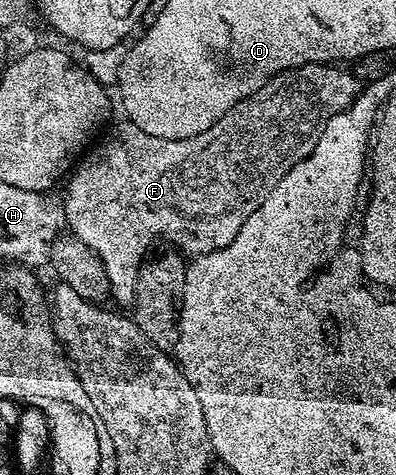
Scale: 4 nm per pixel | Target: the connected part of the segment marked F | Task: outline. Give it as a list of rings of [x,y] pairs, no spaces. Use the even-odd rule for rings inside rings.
[[[325,62],[294,66],[291,70],[285,70],[284,73],[270,78],[259,90],[253,90],[244,100],[240,100],[232,108],[228,108],[228,112],[224,112],[224,116],[217,118],[207,130],[196,136],[188,136],[184,140],[164,140],[160,136],[148,136],[148,132],[136,128],[129,120],[122,120],[119,126],[112,127],[102,139],[99,137],[81,155],[80,161],[73,167],[69,177],[65,179],[66,198],[63,197],[61,203],[66,213],[69,233],[75,234],[80,240],[84,240],[84,244],[88,244],[90,251],[95,254],[106,269],[106,276],[110,285],[109,297],[115,298],[118,302],[126,302],[126,304],[133,303],[134,289],[138,283],[138,272],[143,263],[147,261],[148,255],[151,253],[149,250],[153,248],[154,242],[167,242],[170,245],[167,247],[186,256],[216,252],[220,248],[232,244],[232,240],[236,238],[236,232],[240,232],[240,228],[244,228],[244,220],[248,220],[248,216],[252,216],[252,212],[256,212],[256,208],[268,196],[268,192],[272,192],[272,188],[276,188],[276,184],[280,184],[284,175],[296,164],[300,164],[300,160],[308,157],[312,148],[316,148],[316,138],[322,135],[322,129],[328,124],[328,120],[332,120],[332,116],[347,110],[362,93],[363,83],[358,83],[357,76],[349,74],[346,70],[349,69],[338,64],[327,64]],[[290,129],[294,129],[294,134],[298,138],[286,138],[290,134]]]

